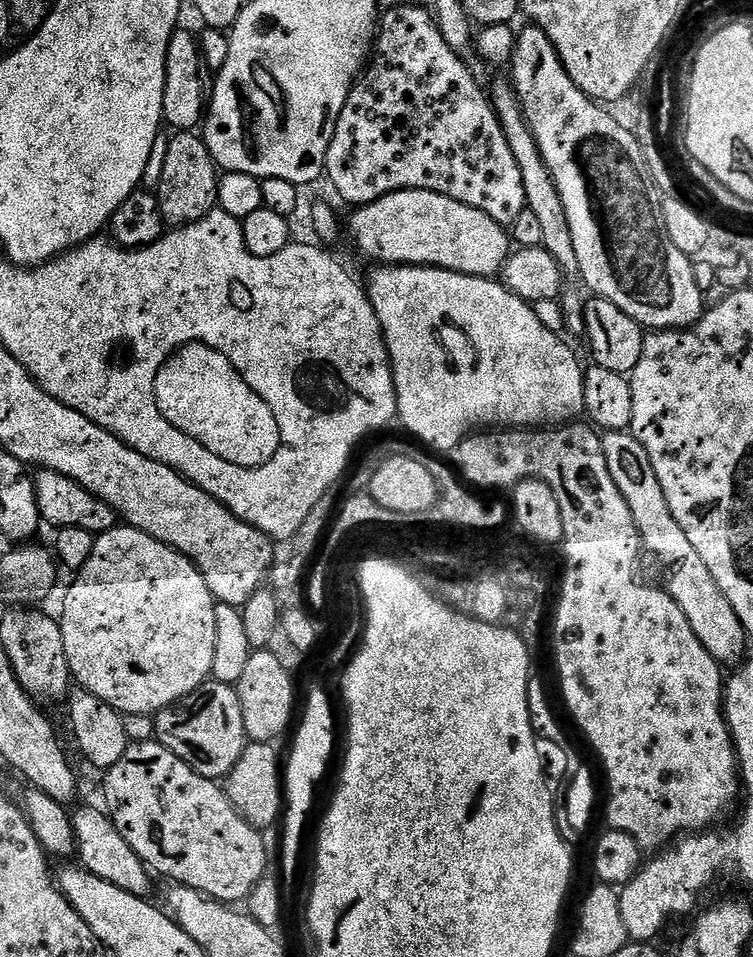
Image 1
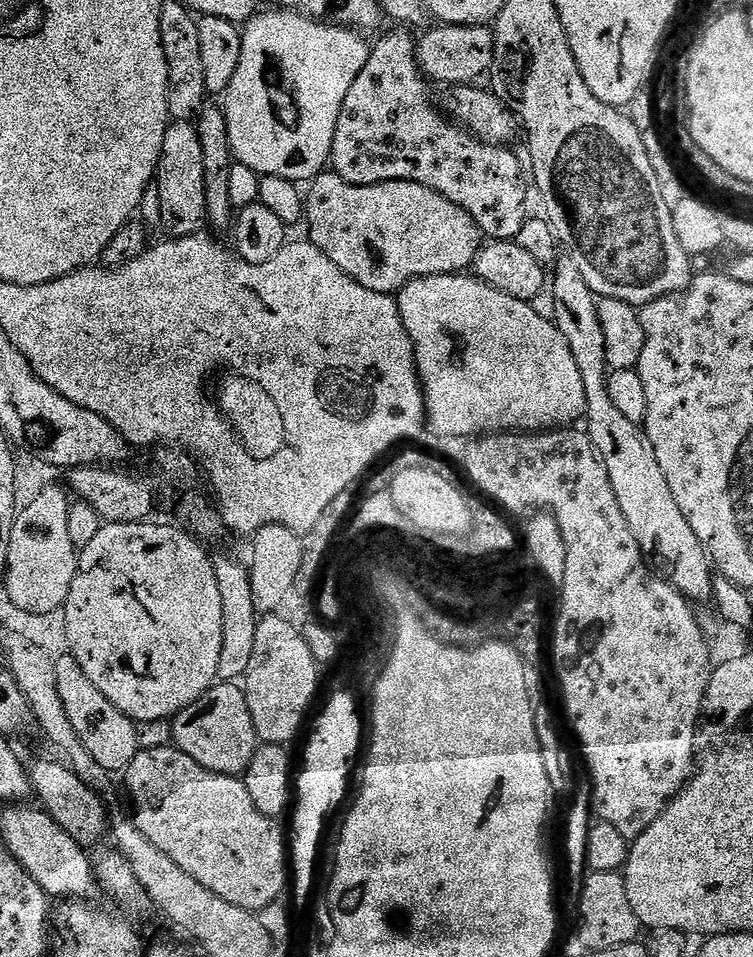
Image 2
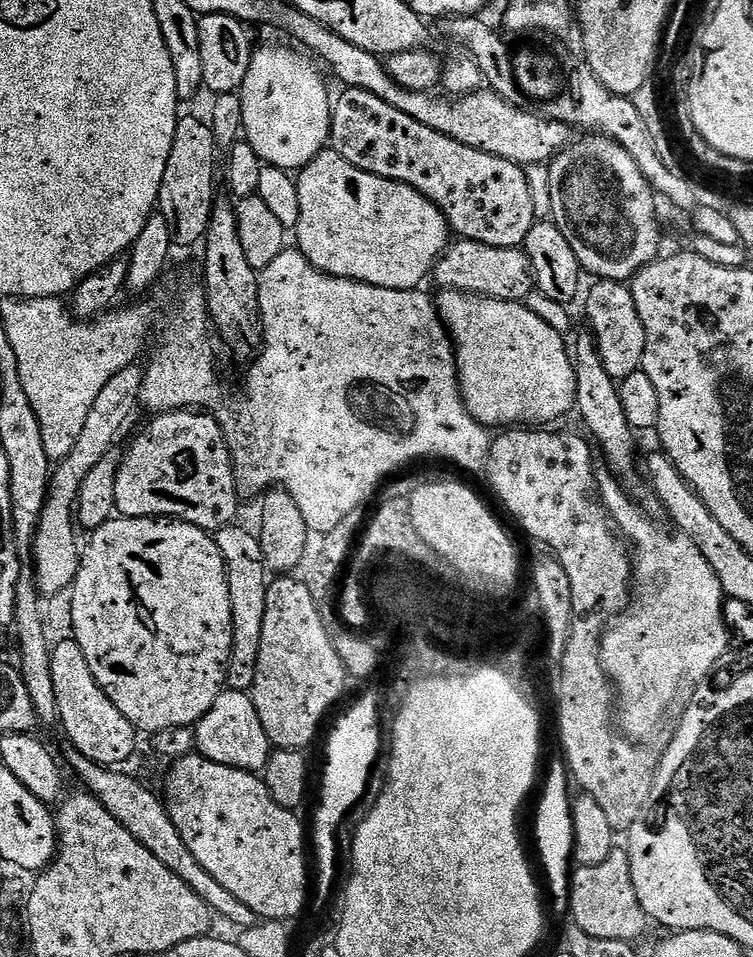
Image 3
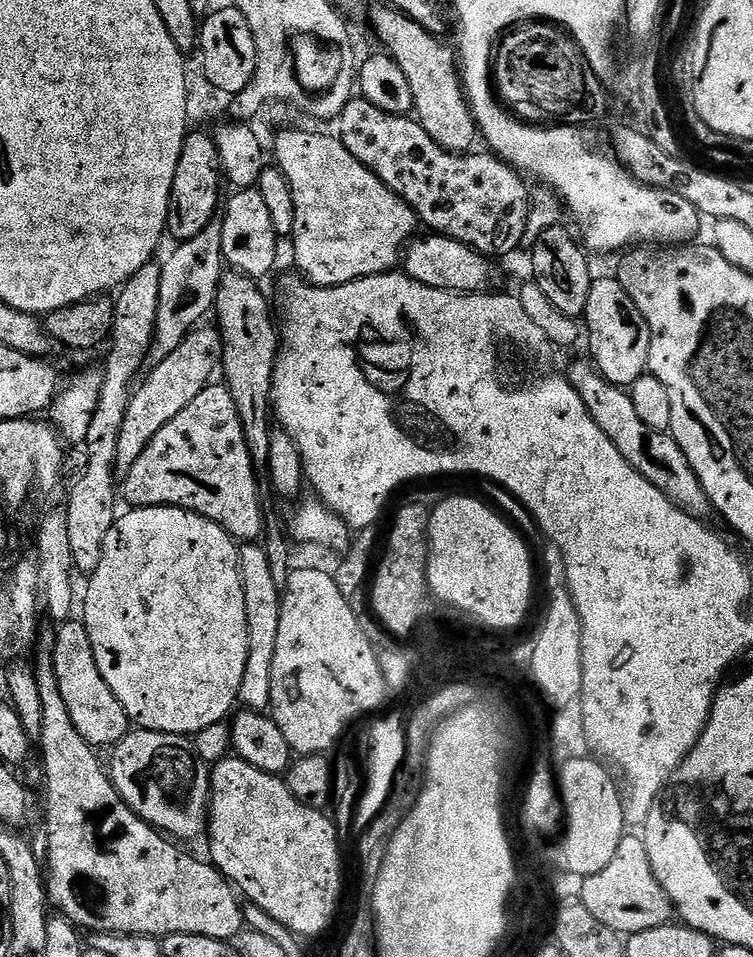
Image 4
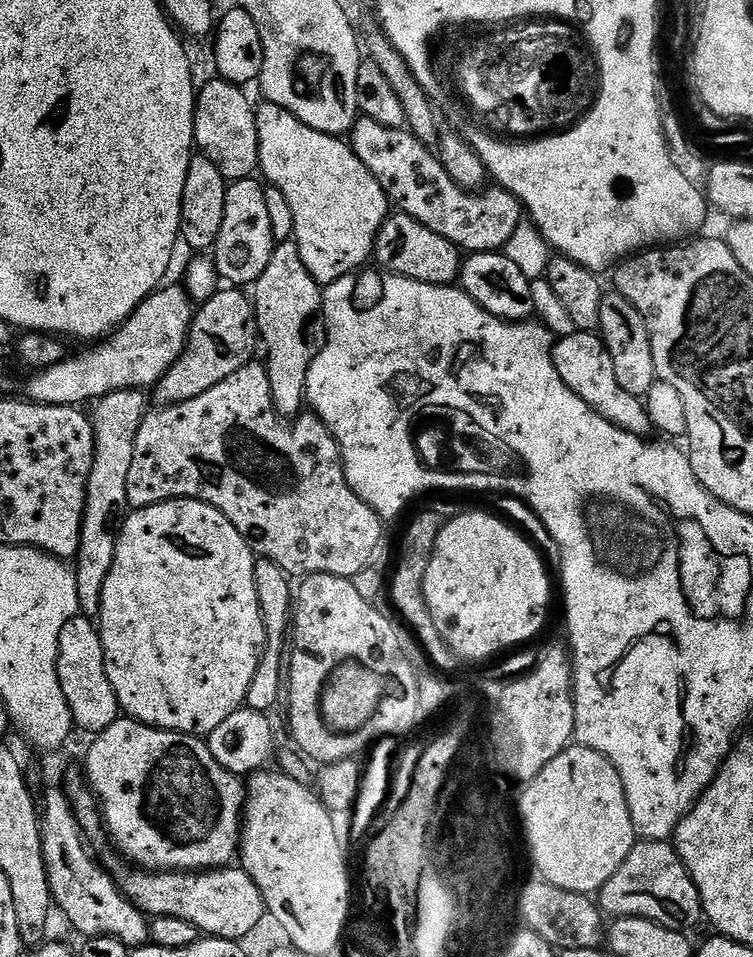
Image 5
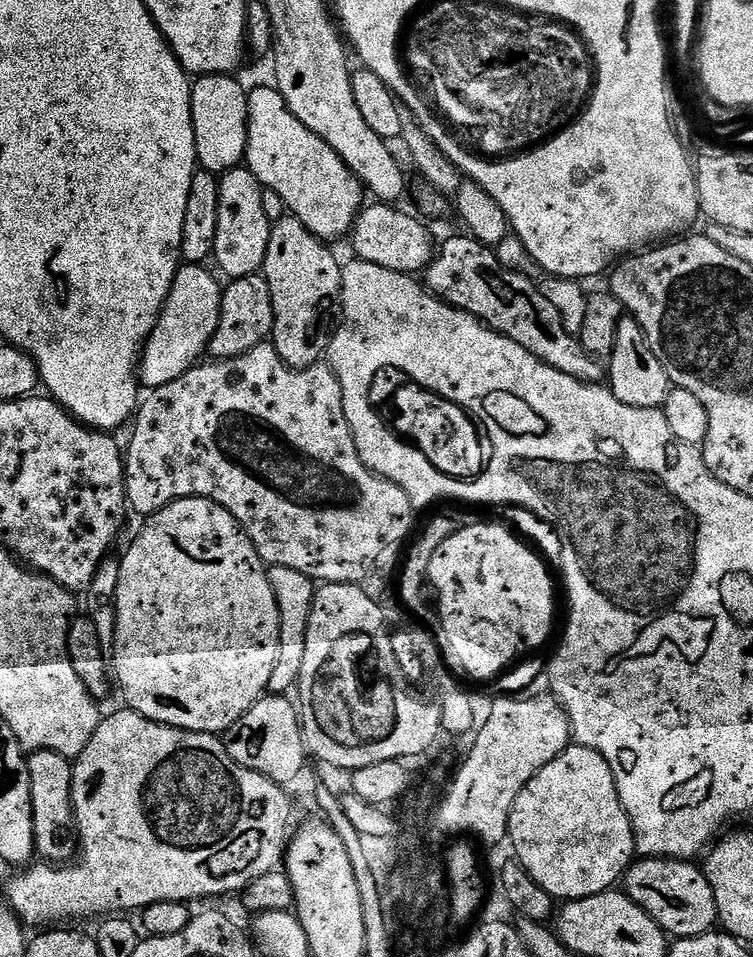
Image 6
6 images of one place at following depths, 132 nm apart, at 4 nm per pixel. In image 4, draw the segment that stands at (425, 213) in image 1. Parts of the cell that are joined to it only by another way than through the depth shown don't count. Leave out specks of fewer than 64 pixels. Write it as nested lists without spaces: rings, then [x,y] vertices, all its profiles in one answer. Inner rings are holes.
[[[284,132],[276,140],[276,160],[294,194],[294,230],[290,243],[296,251],[299,275],[307,283],[318,288],[333,288],[364,276],[393,271],[401,263],[406,245],[417,235],[416,212],[371,170],[362,166],[340,139],[335,135],[323,136],[320,132]]]

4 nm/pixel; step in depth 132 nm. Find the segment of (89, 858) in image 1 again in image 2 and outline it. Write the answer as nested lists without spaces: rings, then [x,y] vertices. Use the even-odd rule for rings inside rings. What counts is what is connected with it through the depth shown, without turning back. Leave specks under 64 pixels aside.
[[[36,760],[27,765],[35,799],[41,800],[39,803],[43,811],[52,816],[54,822],[58,822],[62,830],[66,830],[66,834],[74,838],[74,842],[78,842],[86,850],[92,850],[106,836],[106,825],[109,823],[106,805],[100,793],[88,788],[74,769],[68,767],[67,763],[56,760]]]

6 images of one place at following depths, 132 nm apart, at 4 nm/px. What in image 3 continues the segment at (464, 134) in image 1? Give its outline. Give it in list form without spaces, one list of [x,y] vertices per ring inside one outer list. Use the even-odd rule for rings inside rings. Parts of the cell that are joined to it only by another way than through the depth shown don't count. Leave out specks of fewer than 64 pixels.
[[[344,88],[341,93],[332,105],[331,151],[342,154],[350,166],[358,166],[358,170],[366,170],[366,174],[374,174],[383,180],[397,180],[418,190],[434,202],[434,206],[438,206],[441,214],[448,219],[449,229],[457,237],[482,242],[486,246],[519,248],[523,245],[526,234],[530,234],[538,219],[534,214],[527,174],[521,165],[506,162],[506,158],[494,158],[494,154],[486,154],[470,146],[462,146],[462,142],[454,142],[454,138],[446,138],[446,134],[438,134],[422,126],[422,122],[414,122],[414,118],[402,114],[402,110],[394,110],[394,106],[382,102],[382,98],[366,94],[366,90]]]

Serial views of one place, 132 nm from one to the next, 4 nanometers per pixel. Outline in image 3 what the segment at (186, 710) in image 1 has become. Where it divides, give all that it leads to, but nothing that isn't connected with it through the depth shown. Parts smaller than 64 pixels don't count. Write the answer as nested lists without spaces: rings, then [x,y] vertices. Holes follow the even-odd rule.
[[[225,689],[215,700],[214,706],[194,727],[197,751],[205,759],[257,774],[268,764],[272,743],[258,718],[257,707],[249,693]]]

